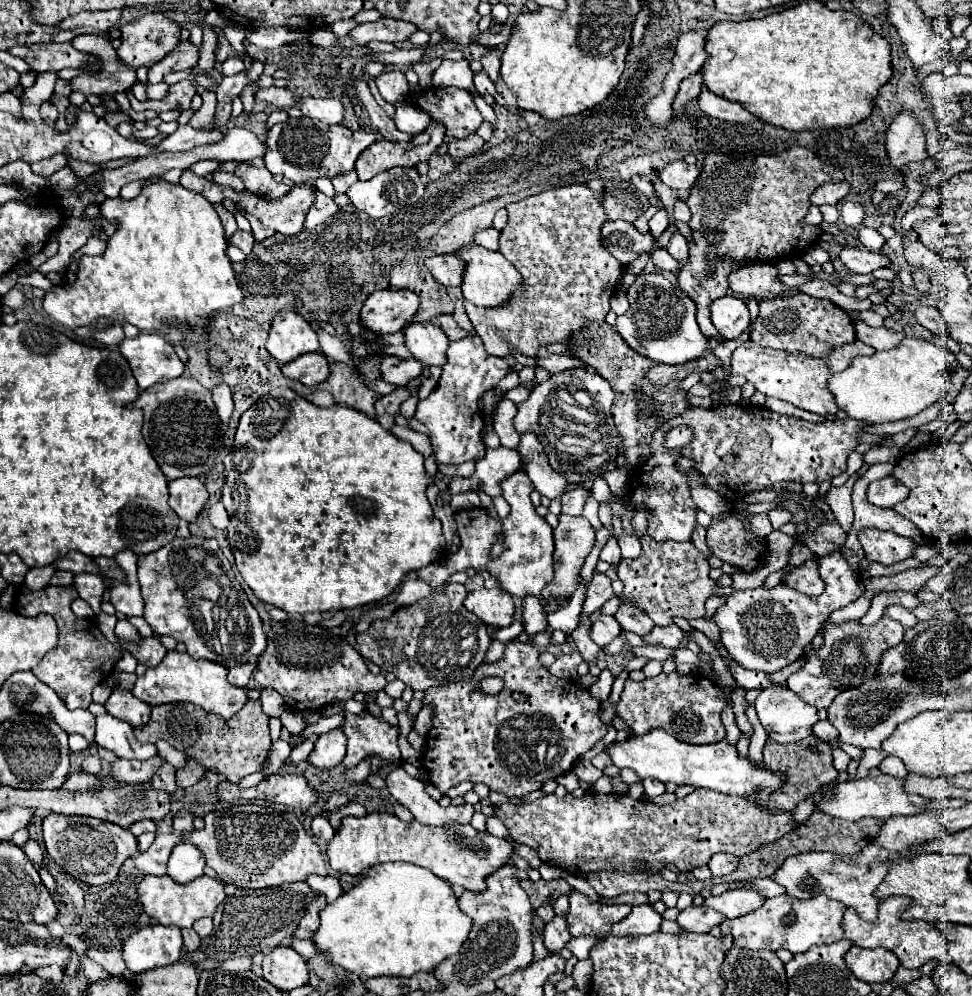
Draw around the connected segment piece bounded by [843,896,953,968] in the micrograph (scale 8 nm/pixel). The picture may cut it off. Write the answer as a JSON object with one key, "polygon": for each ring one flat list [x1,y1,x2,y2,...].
{"polygon":[[893,896,885,898,879,902,879,918,877,922,865,922,857,916,853,908,845,908,843,916,843,932,849,942,853,942,859,948,887,948,891,950,905,968,921,968,929,960,937,960,942,965,952,964,952,959,947,952,947,940,943,938,931,924,923,920,913,920,907,922,901,918,903,910,909,906,909,900,903,896]]}

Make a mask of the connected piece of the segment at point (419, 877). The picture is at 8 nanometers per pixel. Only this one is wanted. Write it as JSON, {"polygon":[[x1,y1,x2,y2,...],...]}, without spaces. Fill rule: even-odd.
{"polygon":[[409,862,371,866,365,872,365,878,355,888,343,892,335,902,327,904,319,912,319,918,321,924,311,938,317,952,323,954,325,962,341,966,343,970,363,978,413,976,421,970,435,970,445,958,459,952,459,946,471,930,471,920,461,914,451,886,445,880,439,880,433,872]]}

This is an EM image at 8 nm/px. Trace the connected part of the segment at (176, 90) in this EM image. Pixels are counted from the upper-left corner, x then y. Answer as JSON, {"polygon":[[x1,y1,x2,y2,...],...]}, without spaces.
{"polygon":[[181,80,179,84,169,86,169,92,165,98,161,100,149,100,149,102,139,102,137,98,133,98,133,92,127,90,127,98,131,102,131,108,135,112,143,112,143,110,157,110,157,112,165,112,165,110,185,110,191,104,191,98,197,94,195,82,193,80]]}

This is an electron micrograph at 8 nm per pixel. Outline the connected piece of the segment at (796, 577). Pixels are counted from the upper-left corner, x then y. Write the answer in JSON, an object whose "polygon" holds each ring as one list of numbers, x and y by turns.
{"polygon":[[807,560,803,566,799,566,797,570,793,570,783,584,799,590,801,594,821,594,825,590,823,580,819,578,817,572,817,562,815,560]]}

